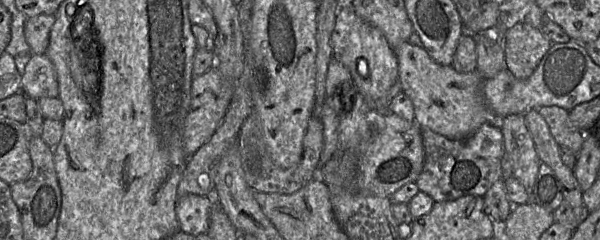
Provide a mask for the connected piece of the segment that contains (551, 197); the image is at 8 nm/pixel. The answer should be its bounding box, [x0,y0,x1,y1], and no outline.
[529,163,564,211]

